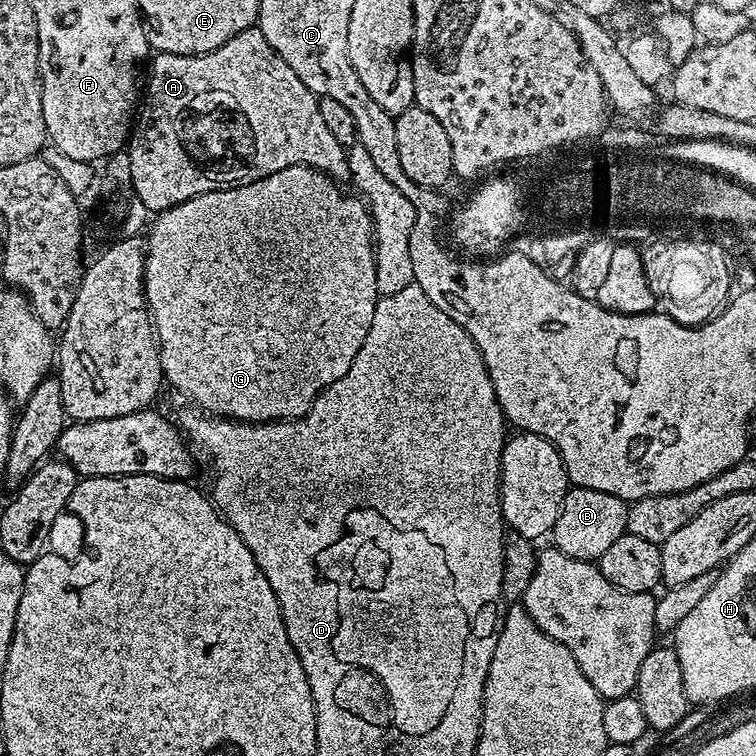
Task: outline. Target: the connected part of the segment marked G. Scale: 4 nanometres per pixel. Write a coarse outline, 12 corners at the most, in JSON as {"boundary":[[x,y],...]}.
{"boundary":[[321,173],[146,236],[160,375],[307,416],[374,322],[368,206]]}

